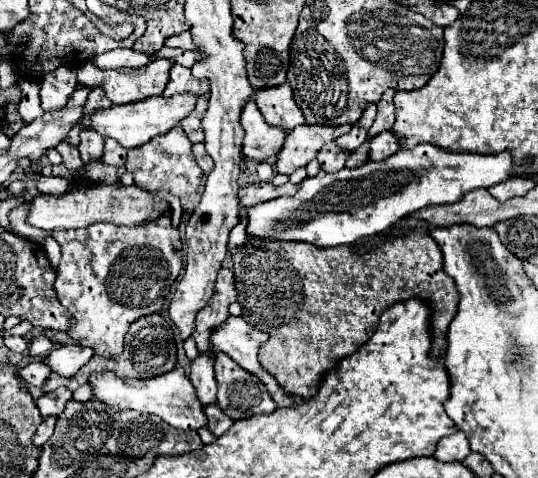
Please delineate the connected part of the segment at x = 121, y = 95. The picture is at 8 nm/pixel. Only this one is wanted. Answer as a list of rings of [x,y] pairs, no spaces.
[[[157,58],[157,62],[151,62],[149,66],[137,68],[137,70],[99,70],[91,62],[87,62],[81,66],[81,70],[77,70],[77,78],[79,78],[79,84],[103,86],[105,96],[113,104],[131,104],[131,102],[139,102],[151,96],[159,96],[169,82],[171,66],[173,66],[173,60],[165,60],[165,58]]]

